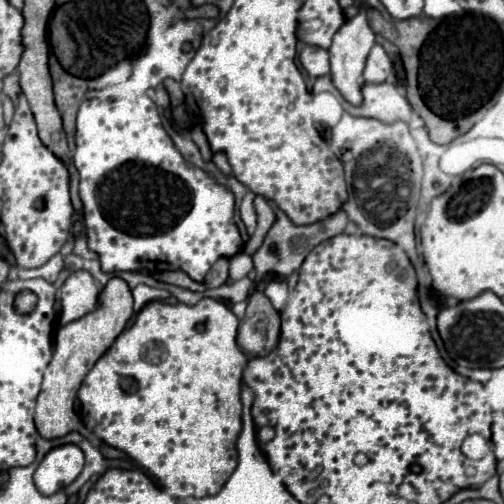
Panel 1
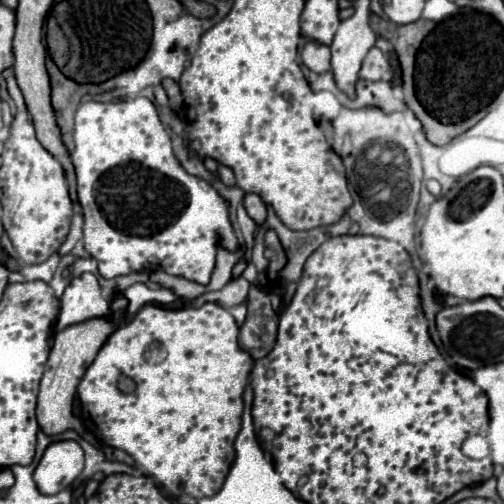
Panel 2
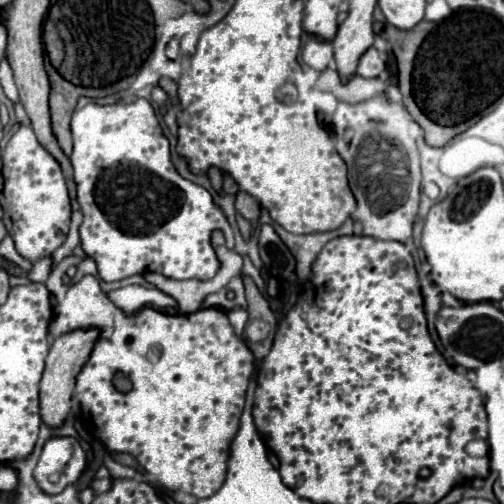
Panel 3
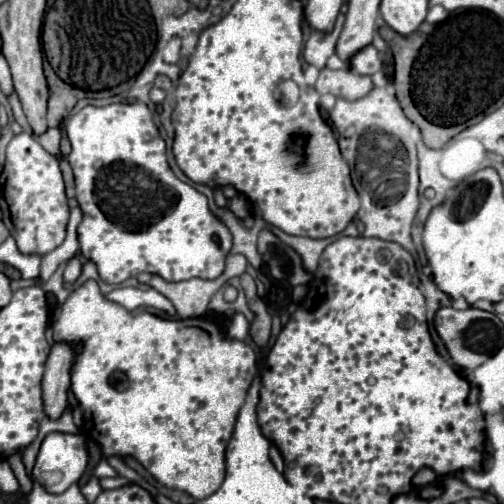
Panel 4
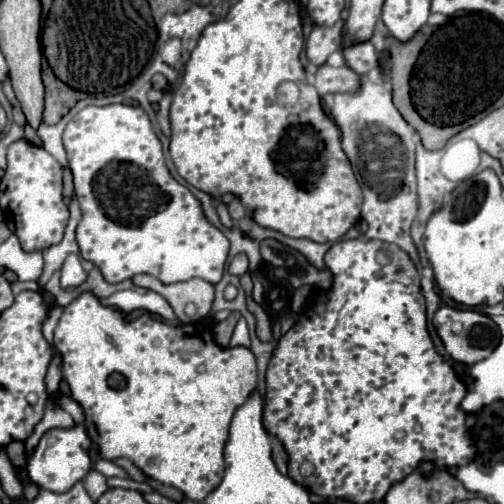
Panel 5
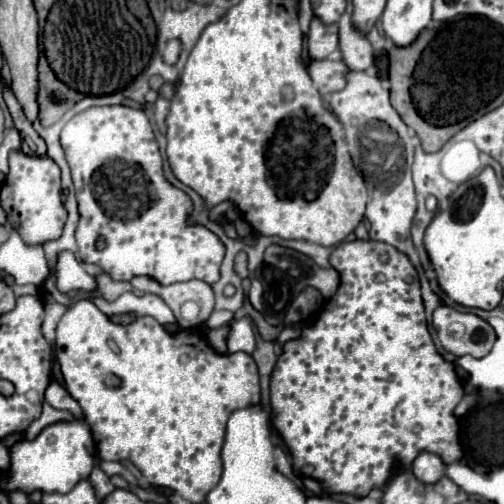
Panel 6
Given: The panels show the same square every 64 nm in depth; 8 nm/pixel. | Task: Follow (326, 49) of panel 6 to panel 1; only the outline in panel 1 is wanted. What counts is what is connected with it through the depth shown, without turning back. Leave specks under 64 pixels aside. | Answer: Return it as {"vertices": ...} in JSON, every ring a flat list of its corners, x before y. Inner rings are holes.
{"vertices":[[304,46,304,50,300,52,300,64,302,68,312,76,326,76,330,72,330,54,324,48,316,48,316,46]]}

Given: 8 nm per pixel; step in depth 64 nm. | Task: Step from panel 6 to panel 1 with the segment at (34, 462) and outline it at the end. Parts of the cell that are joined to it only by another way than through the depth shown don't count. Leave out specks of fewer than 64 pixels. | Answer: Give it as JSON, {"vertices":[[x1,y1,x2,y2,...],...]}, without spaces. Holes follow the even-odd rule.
{"vertices":[[66,444,60,448,50,450,40,466,34,472,34,484,44,496,50,496,66,486,70,486,84,466,84,452,74,446]]}

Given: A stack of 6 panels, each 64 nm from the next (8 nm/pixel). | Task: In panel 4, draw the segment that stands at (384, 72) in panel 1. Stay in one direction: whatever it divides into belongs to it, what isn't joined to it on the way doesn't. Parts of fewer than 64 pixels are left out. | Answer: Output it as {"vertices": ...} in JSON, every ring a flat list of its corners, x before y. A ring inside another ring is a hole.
{"vertices":[[374,46,362,48,358,54,354,54,350,58,350,70,354,70,356,74,362,74,362,76,372,76,372,74,380,72,382,60,378,56,378,50]]}

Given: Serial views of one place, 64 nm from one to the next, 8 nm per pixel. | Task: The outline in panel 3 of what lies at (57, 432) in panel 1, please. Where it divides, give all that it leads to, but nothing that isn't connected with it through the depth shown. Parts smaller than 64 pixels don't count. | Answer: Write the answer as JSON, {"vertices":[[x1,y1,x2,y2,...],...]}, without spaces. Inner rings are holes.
{"vertices":[[98,328,88,330,72,330,62,336,58,336,50,348,50,354,46,358,44,376,40,380,40,418,48,428,60,428,64,426,70,408,72,408,72,394,74,394,74,382,78,372,88,362,88,356,100,336]]}

